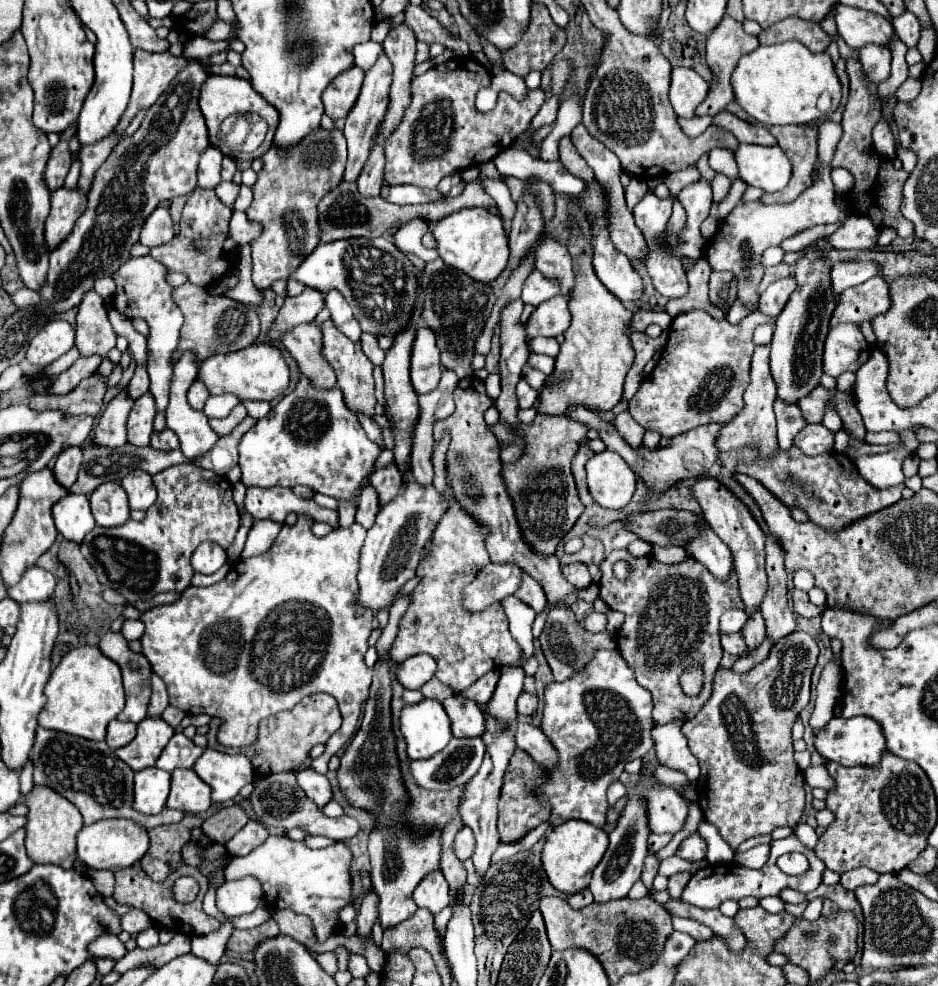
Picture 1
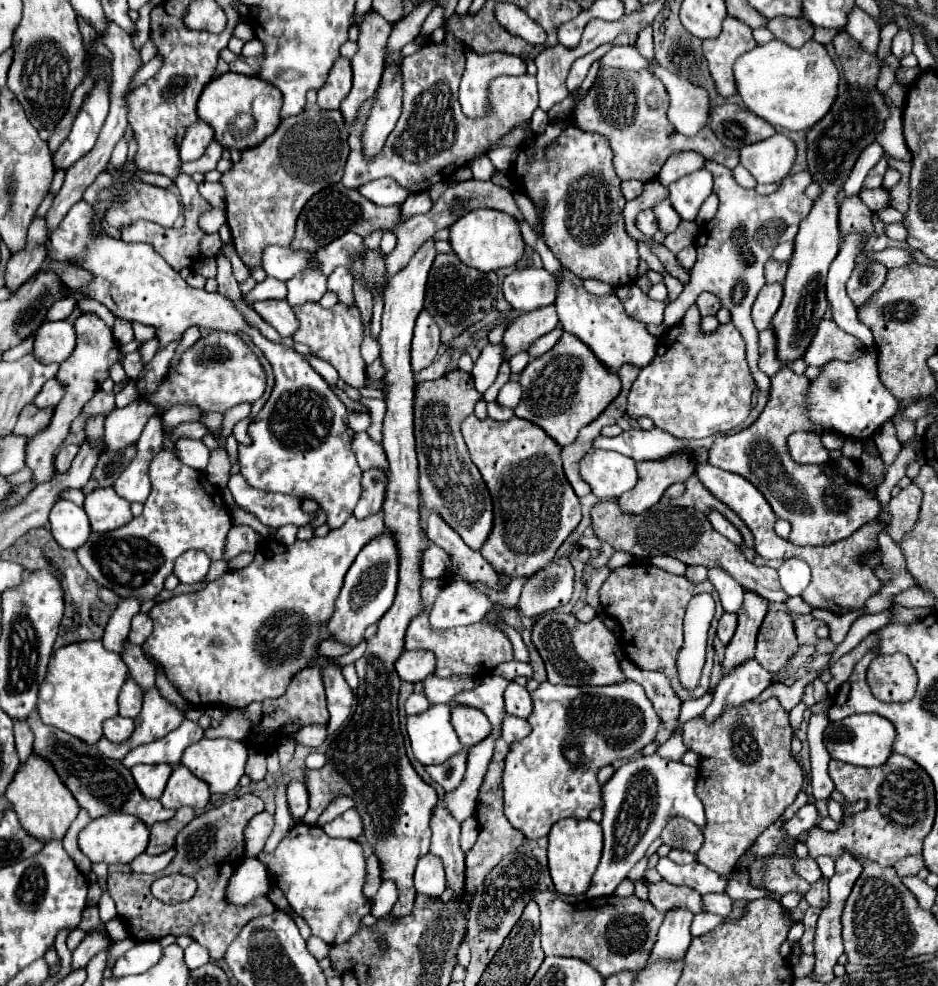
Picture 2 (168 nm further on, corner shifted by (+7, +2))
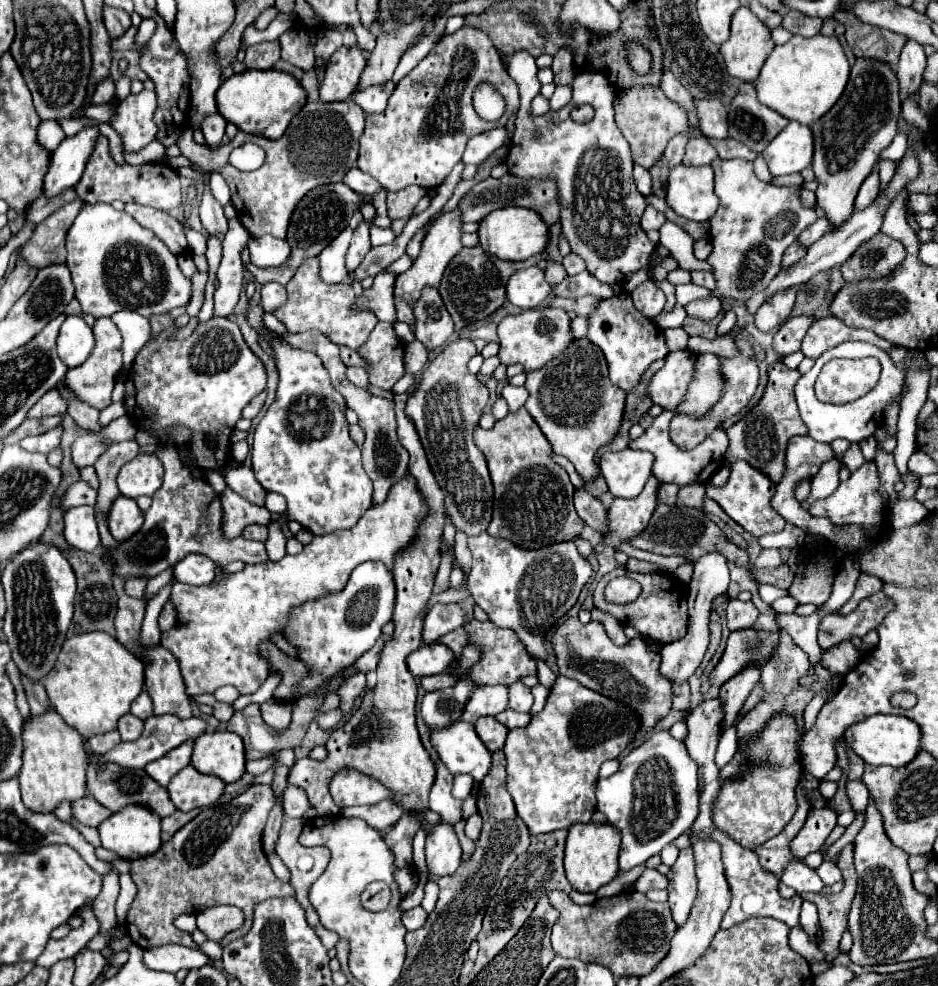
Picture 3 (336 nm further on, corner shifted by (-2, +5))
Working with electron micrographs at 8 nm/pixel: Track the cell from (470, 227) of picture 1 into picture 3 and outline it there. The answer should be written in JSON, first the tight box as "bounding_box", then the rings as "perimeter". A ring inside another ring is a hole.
{"bounding_box":[477,206,547,262],"perimeter":[[[517,206],[499,208],[499,210],[493,210],[491,214],[487,214],[479,222],[477,234],[479,234],[479,246],[487,254],[497,256],[499,260],[509,260],[509,262],[519,262],[519,260],[537,256],[547,246],[547,232],[545,232],[543,220],[535,212],[529,212],[529,210],[517,208]]]}

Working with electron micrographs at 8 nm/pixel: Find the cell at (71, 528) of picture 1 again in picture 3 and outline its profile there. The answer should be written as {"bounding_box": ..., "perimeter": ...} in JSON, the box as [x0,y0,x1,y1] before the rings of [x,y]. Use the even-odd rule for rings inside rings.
{"bounding_box":[65,506,99,552],"perimeter":[[[75,506],[65,512],[65,540],[85,552],[99,548],[99,532],[93,506]]]}

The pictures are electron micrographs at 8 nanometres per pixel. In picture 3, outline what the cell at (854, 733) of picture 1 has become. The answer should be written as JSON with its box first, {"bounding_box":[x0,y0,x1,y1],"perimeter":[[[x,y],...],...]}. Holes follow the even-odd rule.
{"bounding_box":[845,714,921,768],"perimeter":[[[875,714],[861,722],[851,724],[845,730],[847,746],[851,746],[853,752],[859,754],[867,764],[873,764],[873,766],[889,764],[895,768],[913,760],[913,756],[919,750],[919,736],[921,736],[921,732],[913,720],[909,720],[905,716],[893,716],[893,714]]]}

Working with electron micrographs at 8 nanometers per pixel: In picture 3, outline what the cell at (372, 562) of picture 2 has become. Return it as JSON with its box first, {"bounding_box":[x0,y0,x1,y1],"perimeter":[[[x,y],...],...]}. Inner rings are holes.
{"bounding_box":[285,562,395,696],"perimeter":[[[365,562],[355,568],[345,590],[337,596],[325,596],[295,608],[285,628],[285,640],[299,648],[299,660],[303,660],[313,676],[301,682],[301,696],[319,688],[325,678],[351,666],[365,650],[369,650],[381,636],[381,628],[391,620],[395,606],[395,578],[383,562]]]}

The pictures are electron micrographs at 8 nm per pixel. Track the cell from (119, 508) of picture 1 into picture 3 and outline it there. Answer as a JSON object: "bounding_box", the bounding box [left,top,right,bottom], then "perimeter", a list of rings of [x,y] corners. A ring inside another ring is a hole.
{"bounding_box":[107,494,143,542],"perimeter":[[[119,494],[109,508],[107,524],[109,524],[109,532],[113,534],[113,538],[117,542],[121,542],[121,540],[127,540],[129,536],[133,536],[133,532],[137,532],[137,528],[141,528],[143,512],[139,510],[135,500],[129,500],[127,496]]]}

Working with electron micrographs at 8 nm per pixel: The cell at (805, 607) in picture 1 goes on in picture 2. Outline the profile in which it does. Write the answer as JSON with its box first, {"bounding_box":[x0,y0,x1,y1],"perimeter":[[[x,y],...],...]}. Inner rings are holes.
{"bounding_box":[590,501,786,601],"perimeter":[[[602,501],[590,509],[592,529],[600,541],[606,541],[614,551],[630,553],[638,559],[650,559],[656,555],[670,555],[680,559],[684,565],[702,565],[702,567],[720,567],[746,591],[760,595],[766,601],[786,601],[786,595],[780,587],[776,569],[752,565],[742,551],[720,535],[708,521],[708,517],[692,507],[676,507],[670,503],[656,503],[640,515],[624,515],[616,501]]]}

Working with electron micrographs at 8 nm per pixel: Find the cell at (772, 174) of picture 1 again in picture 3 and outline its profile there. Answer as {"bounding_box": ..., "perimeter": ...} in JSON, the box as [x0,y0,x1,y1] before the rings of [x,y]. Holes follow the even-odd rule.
{"bounding_box":[761,122,813,176],"perimeter":[[[789,122],[787,128],[769,142],[761,156],[773,176],[801,172],[811,164],[813,156],[813,136],[809,126]]]}

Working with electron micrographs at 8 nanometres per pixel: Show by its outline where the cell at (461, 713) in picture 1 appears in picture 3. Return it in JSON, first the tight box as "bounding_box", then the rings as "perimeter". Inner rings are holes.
{"bounding_box":[475,716,507,752],"perimeter":[[[481,716],[475,722],[475,732],[491,752],[499,750],[505,744],[505,738],[507,738],[507,728],[501,726],[497,722],[497,718],[493,718],[493,716]]]}

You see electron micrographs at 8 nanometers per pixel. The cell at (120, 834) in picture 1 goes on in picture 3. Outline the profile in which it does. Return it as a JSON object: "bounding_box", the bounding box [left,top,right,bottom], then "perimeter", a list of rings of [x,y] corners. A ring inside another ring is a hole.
{"bounding_box":[97,806,161,860],"perimeter":[[[125,806],[111,814],[97,830],[101,844],[125,860],[151,856],[161,846],[161,818],[141,806]]]}

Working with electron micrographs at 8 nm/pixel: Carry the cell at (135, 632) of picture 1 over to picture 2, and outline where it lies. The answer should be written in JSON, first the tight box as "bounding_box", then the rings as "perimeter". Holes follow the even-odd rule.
{"bounding_box":[128,613,152,645],"perimeter":[[[148,613],[134,615],[132,629],[128,633],[128,641],[136,643],[136,645],[142,645],[148,639],[150,633],[152,633],[152,619],[150,619],[150,615]]]}

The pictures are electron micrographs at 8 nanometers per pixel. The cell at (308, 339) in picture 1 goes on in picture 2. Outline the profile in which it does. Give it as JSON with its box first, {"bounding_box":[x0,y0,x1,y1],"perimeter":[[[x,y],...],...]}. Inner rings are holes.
{"bounding_box":[254,299,298,337],"perimeter":[[[276,299],[258,301],[258,303],[254,303],[254,311],[268,325],[272,325],[280,335],[290,337],[298,329],[298,319],[296,319],[296,315],[294,315],[294,311],[286,299],[282,299],[282,301],[276,301]]]}

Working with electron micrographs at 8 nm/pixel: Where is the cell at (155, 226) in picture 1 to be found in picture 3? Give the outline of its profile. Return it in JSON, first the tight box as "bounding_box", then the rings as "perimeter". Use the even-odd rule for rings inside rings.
{"bounding_box":[77,136,183,210],"perimeter":[[[99,136],[95,150],[87,162],[85,174],[77,184],[77,196],[89,204],[93,202],[107,202],[107,200],[121,200],[121,202],[135,202],[143,206],[151,206],[157,210],[173,210],[183,206],[181,198],[181,184],[177,172],[169,164],[143,164],[143,166],[129,166],[117,164],[109,150],[107,136]]]}

